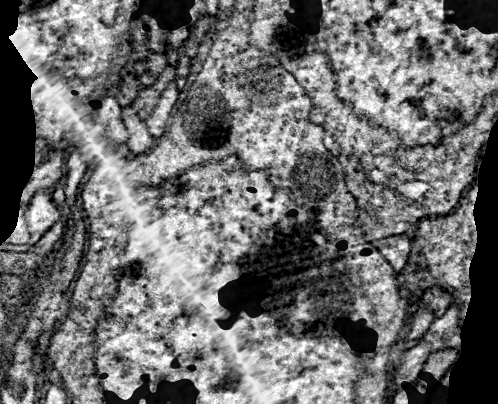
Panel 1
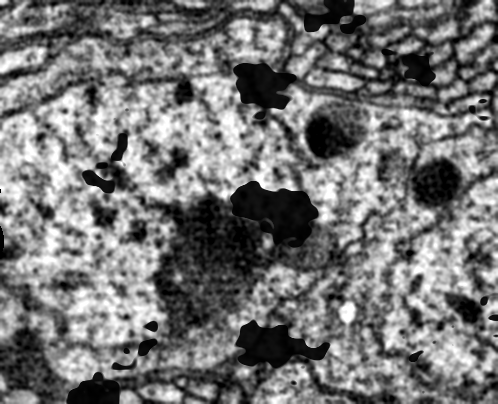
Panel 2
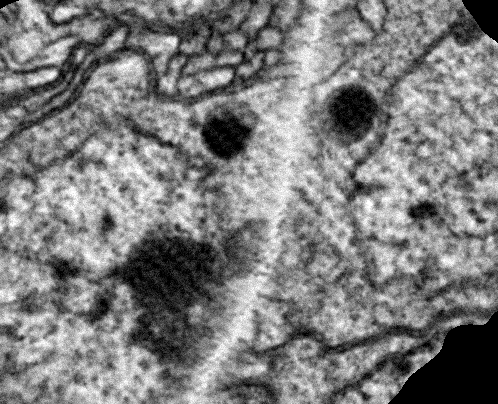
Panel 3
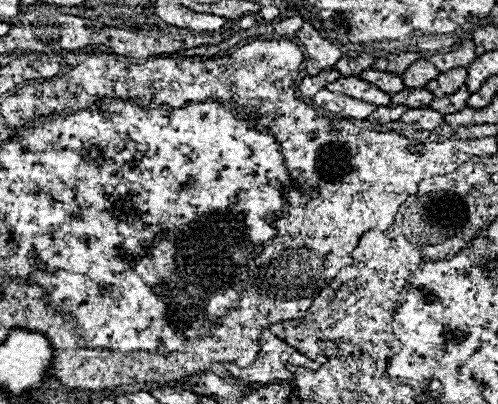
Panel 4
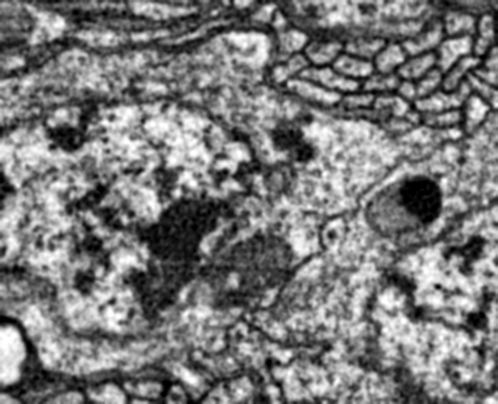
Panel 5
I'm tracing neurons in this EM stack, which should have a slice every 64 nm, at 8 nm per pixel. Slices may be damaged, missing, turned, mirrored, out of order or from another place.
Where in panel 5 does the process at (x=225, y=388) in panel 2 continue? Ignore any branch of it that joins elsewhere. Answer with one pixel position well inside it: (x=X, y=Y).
(x=175, y=398)

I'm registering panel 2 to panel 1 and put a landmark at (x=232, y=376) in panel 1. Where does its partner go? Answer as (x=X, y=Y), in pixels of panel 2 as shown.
(x=108, y=214)

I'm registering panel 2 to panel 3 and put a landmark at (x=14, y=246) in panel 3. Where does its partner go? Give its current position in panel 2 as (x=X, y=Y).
(x=90, y=140)

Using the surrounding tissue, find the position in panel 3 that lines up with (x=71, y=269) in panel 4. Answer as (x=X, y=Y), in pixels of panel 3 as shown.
(x=51, y=357)

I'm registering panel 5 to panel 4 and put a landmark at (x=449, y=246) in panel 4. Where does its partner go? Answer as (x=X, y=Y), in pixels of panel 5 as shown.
(x=420, y=234)

